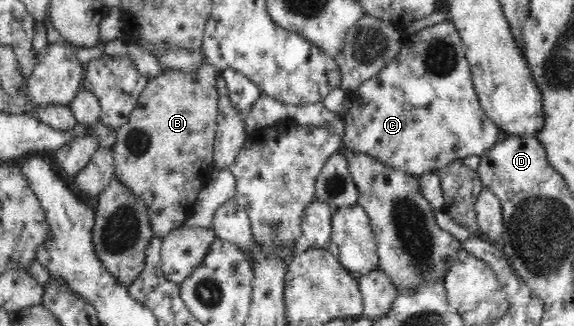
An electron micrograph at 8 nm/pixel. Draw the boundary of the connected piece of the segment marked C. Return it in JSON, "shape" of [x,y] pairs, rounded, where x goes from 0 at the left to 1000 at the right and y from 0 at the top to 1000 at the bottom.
{"shape":[[[786,64],[747,77],[721,104],[706,101],[700,144],[685,184],[629,255],[608,307],[611,325],[594,359],[598,451],[726,543],[763,528],[782,497],[814,479],[838,479],[864,448],[864,436],[878,417],[838,331],[807,126]]]}

